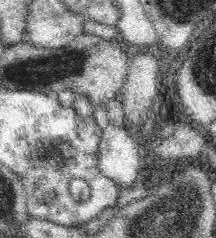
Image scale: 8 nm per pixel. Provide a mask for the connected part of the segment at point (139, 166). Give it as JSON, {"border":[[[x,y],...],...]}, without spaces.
{"border":[[[109,124],[103,130],[97,152],[98,169],[120,187],[133,187],[141,183],[141,176],[147,171],[143,151],[133,141],[132,135],[124,126]]]}

